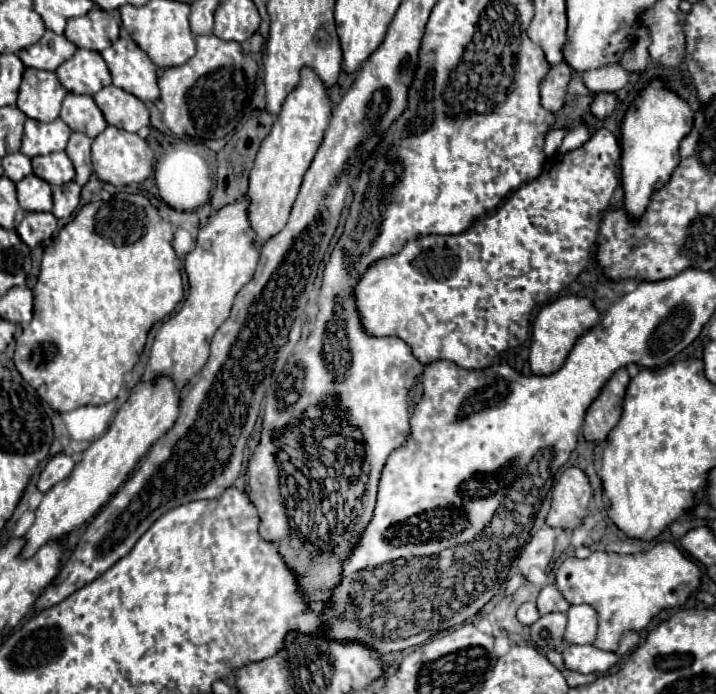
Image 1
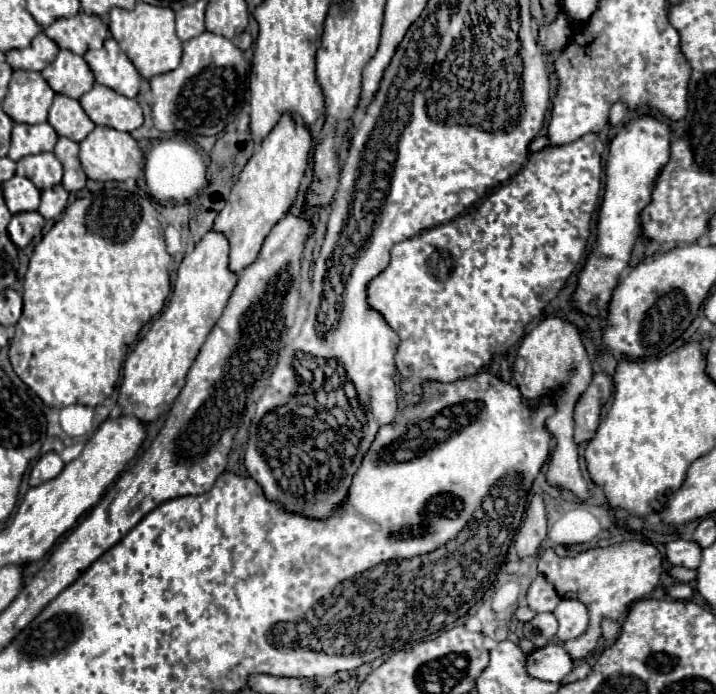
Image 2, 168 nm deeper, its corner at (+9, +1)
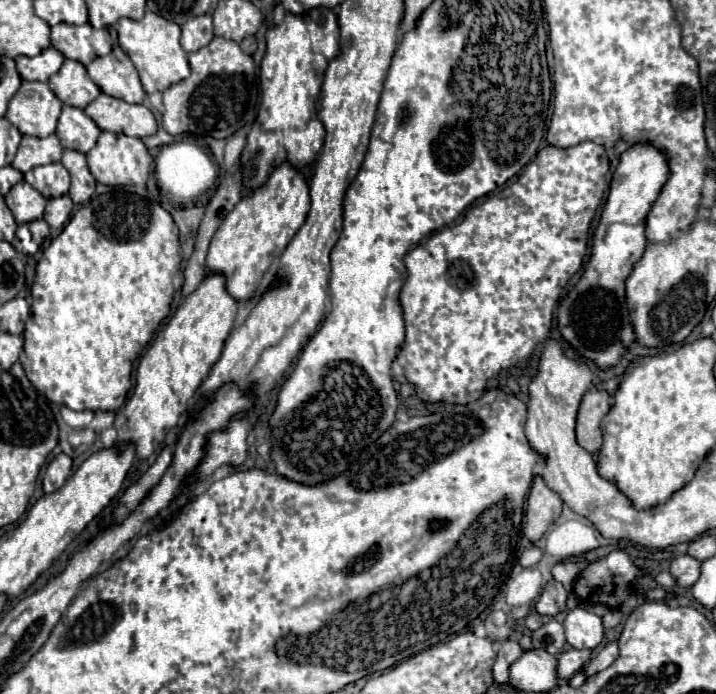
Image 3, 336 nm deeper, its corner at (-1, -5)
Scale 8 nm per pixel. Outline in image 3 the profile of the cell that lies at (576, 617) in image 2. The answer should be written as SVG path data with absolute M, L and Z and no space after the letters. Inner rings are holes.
M582 606L568 610L564 618L566 642L572 648L596 648L604 638L602 618Z

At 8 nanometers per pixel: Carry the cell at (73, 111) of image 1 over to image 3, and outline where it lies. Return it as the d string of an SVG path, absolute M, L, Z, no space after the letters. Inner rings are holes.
M74 106L62 108L56 134L64 148L88 152L94 148L100 132L102 130L94 124L92 118L86 116L86 112L82 108L74 108Z

